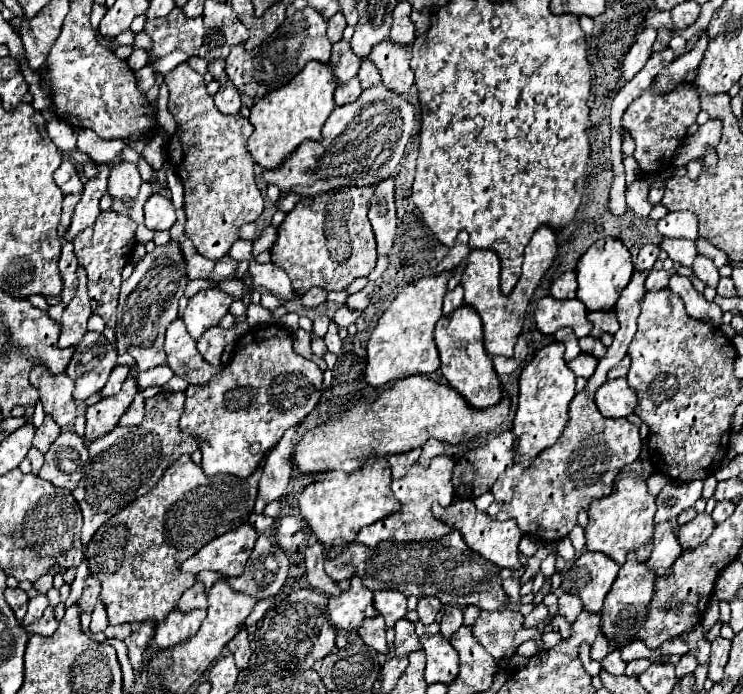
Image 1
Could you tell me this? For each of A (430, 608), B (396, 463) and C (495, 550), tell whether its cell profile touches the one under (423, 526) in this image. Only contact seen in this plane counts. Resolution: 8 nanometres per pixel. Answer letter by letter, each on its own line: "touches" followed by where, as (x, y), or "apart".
A: apart
B: touches (405, 472)
C: touches (438, 518)

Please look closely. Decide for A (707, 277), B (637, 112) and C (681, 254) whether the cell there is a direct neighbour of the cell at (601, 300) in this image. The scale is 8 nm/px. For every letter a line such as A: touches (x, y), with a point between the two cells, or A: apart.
A: apart
B: apart
C: apart

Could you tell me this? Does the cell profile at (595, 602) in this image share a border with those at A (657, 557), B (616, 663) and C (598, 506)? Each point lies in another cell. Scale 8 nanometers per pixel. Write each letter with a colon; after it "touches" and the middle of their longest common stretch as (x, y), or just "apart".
A: apart
B: apart
C: touches (604, 554)

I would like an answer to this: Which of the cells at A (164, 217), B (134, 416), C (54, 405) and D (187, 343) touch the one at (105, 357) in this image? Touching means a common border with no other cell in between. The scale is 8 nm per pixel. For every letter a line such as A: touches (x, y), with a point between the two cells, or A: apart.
A: apart
B: apart
C: touches (74, 385)
D: apart

